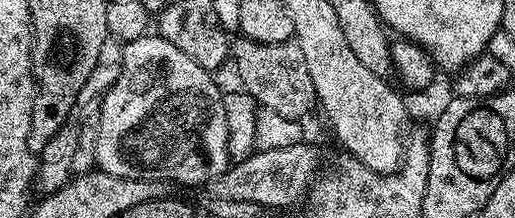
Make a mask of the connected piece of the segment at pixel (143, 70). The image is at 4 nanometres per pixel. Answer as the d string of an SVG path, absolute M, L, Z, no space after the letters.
M157 33L129 40L122 49L120 77L100 100L100 125L92 135L97 170L116 177L160 179L170 185L206 185L224 173L232 162L228 153L228 121L224 121L224 91L214 84L214 78L211 72L196 65L188 53L180 53L176 45Z

